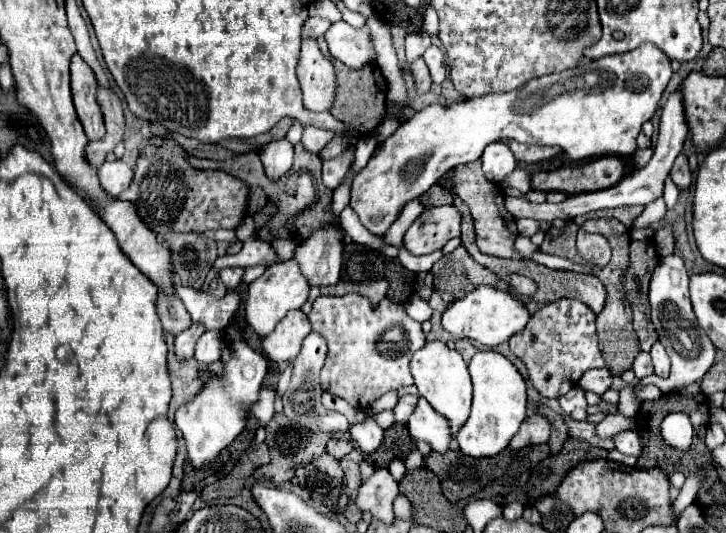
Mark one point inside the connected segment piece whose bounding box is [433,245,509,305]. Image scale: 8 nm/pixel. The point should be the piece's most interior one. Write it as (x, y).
(457, 274)

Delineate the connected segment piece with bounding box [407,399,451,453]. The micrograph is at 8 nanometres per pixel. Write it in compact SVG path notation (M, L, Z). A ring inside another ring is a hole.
M419 399L413 415L407 421L407 427L415 439L423 439L431 443L433 451L443 453L449 449L451 443L449 423L445 423L445 419L441 419L441 415L437 415L437 411L429 407L427 399Z

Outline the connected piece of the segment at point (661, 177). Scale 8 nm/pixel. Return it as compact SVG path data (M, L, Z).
M677 87L665 101L665 105L661 107L661 123L659 123L659 139L657 139L657 145L655 145L655 151L653 151L653 157L651 161L643 167L643 169L637 169L635 173L627 175L623 181L619 181L615 187L609 187L609 189L603 189L603 191L593 191L593 193L585 193L585 195L573 195L569 197L567 201L563 203L557 203L557 205L549 205L549 203L531 203L527 199L521 199L521 197L505 197L503 199L503 205L505 209L515 215L515 217L531 217L531 219L545 219L545 221L553 221L555 217L559 219L565 219L565 221L571 221L575 219L577 215L583 215L583 213L589 213L589 211L595 211L595 209L613 208L623 205L647 205L651 201L655 201L657 197L663 195L663 183L665 183L665 177L669 175L669 169L673 167L673 161L675 157L681 153L683 149L683 143L685 143L685 137L687 137L687 119L685 119L685 109L683 109L683 95L681 95L681 87Z

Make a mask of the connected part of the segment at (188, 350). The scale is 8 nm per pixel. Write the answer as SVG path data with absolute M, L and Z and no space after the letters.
M191 323L185 331L181 331L181 335L177 335L177 339L175 339L177 357L181 357L181 359L193 357L195 341L201 337L203 331L205 331L205 325L199 325L199 323Z

